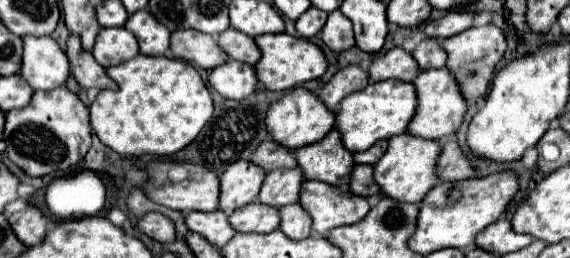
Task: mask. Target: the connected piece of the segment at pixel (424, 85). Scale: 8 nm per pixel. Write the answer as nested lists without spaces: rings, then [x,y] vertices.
[[[445,66],[421,70],[419,76],[413,80],[413,84],[417,88],[419,104],[417,104],[417,114],[415,114],[413,122],[409,124],[407,132],[417,134],[421,138],[429,138],[429,140],[441,140],[443,136],[453,134],[463,122],[463,114],[467,110],[467,100],[461,94],[461,88],[459,88],[455,76],[451,74],[451,70]]]

